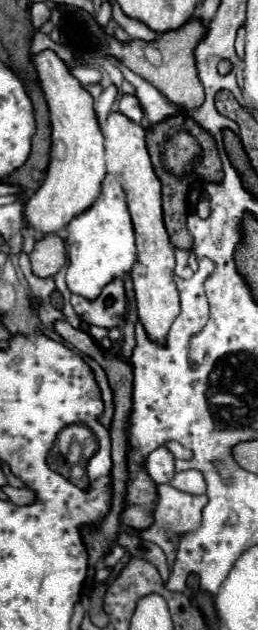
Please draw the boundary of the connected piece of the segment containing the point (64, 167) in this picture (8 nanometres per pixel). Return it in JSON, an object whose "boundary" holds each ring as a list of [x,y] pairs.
{"boundary":[[[44,50],[34,56],[34,66],[50,108],[52,150],[46,178],[36,194],[26,200],[22,214],[26,218],[26,224],[36,232],[54,234],[96,202],[100,184],[106,176],[104,136],[94,114],[92,96],[70,74],[68,66],[52,50]]]}

